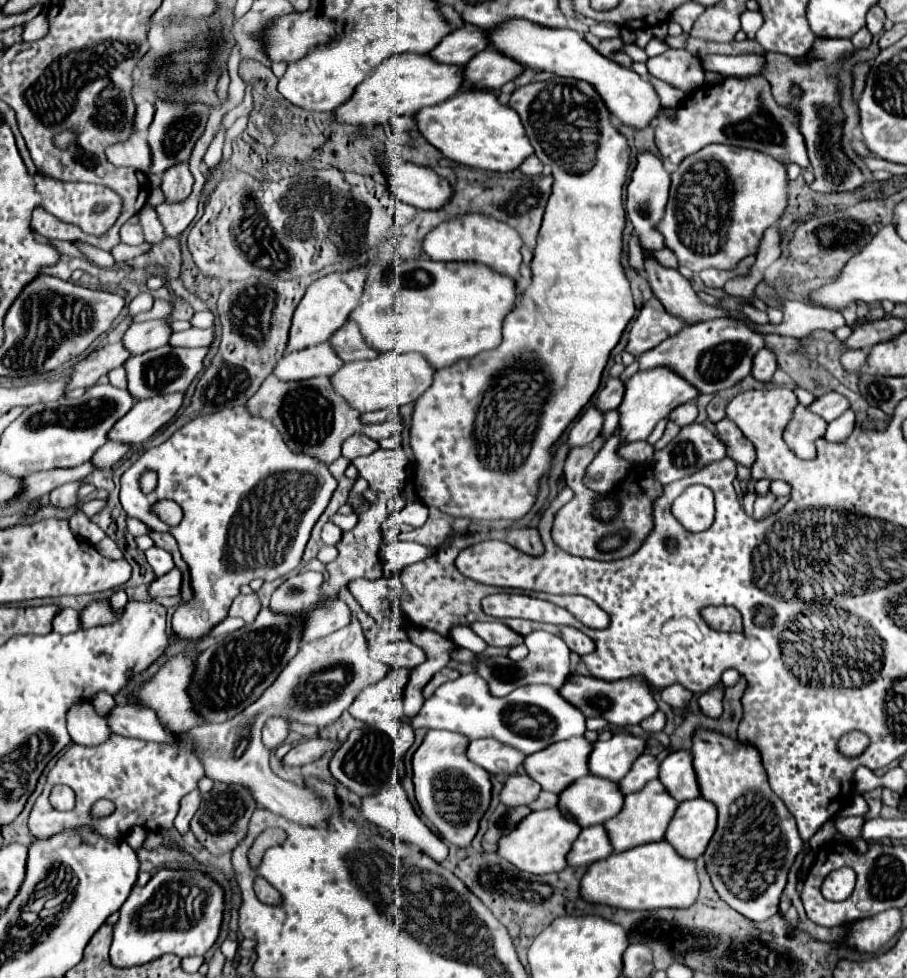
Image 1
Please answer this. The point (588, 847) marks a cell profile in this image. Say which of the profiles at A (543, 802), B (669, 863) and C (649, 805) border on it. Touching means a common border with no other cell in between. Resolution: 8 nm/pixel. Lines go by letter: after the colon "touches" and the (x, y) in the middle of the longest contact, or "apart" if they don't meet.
A: apart
B: touches (600, 859)
C: touches (608, 837)

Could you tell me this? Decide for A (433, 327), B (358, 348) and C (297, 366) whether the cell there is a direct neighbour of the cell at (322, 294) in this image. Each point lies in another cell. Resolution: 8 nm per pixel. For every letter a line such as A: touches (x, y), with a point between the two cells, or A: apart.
A: touches (359, 301)
B: touches (336, 330)
C: touches (306, 348)

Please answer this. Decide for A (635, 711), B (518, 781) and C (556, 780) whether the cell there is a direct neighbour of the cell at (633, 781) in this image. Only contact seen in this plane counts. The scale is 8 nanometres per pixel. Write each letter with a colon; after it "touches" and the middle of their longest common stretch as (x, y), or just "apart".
A: apart
B: apart
C: apart

